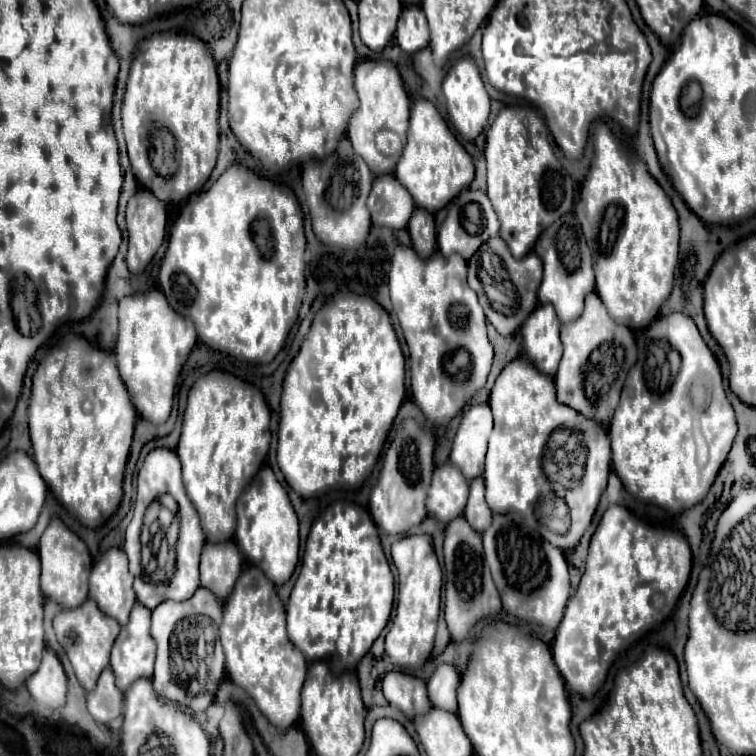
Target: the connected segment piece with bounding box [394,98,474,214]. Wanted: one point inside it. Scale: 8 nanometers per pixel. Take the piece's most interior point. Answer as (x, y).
(434, 166)

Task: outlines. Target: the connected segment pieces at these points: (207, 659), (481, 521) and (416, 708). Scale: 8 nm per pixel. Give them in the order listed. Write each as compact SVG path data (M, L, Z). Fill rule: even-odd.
M198 588L196 594L186 602L166 600L154 608L150 636L154 638L158 650L152 684L160 698L188 706L192 712L202 712L212 704L216 688L226 674L224 654L218 642L220 622L222 604L206 588ZM192 678L196 678L194 684L198 688L192 688Z
M476 478L470 482L470 498L468 498L468 504L464 510L464 518L480 534L486 530L486 526L490 526L492 512L484 500L484 480L482 478Z
M388 672L382 680L382 690L386 700L410 720L426 714L432 708L426 694L426 684L410 674Z

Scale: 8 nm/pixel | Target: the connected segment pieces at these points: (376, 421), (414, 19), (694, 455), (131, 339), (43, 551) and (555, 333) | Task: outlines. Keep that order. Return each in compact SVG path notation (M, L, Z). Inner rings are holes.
M350 294L346 298L332 298L328 300L322 310L314 316L312 328L308 332L308 336L302 342L302 348L298 352L298 356L292 360L286 376L284 376L284 390L282 390L282 412L280 412L280 428L278 428L278 466L288 482L288 486L302 498L312 498L316 492L330 488L334 484L338 484L340 478L344 478L344 474L356 474L356 484L364 484L364 480L372 474L374 464L384 448L384 442L388 438L388 430L398 414L400 404L404 402L404 394L406 394L406 386L404 386L404 376L406 376L406 360L400 348L400 342L396 338L396 332L390 324L390 316L388 312L370 296L360 296L360 294Z
M418 4L404 6L394 38L396 44L408 54L420 52L428 46L428 22Z
M674 312L658 318L642 330L638 344L640 362L626 378L620 406L608 428L612 469L632 496L684 514L702 502L714 484L738 431L736 416L726 398L718 362L690 316ZM646 340L666 340L682 356L680 372L668 392L646 392Z
M160 290L124 296L118 308L120 334L114 348L120 378L128 388L136 412L150 424L164 424L172 410L174 388L178 374L188 360L194 344L196 330L190 320L180 318L166 302Z
M54 518L46 532L40 538L38 556L42 562L42 592L46 598L52 598L62 608L78 608L88 598L88 574L92 568L92 558L86 544L64 526L62 520Z
M538 304L520 328L524 356L546 376L554 376L562 358L560 322L554 306Z

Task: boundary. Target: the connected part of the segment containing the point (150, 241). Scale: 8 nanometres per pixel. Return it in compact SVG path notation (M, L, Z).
M138 190L128 202L126 226L130 234L126 264L132 274L140 274L166 236L164 204L150 190Z

